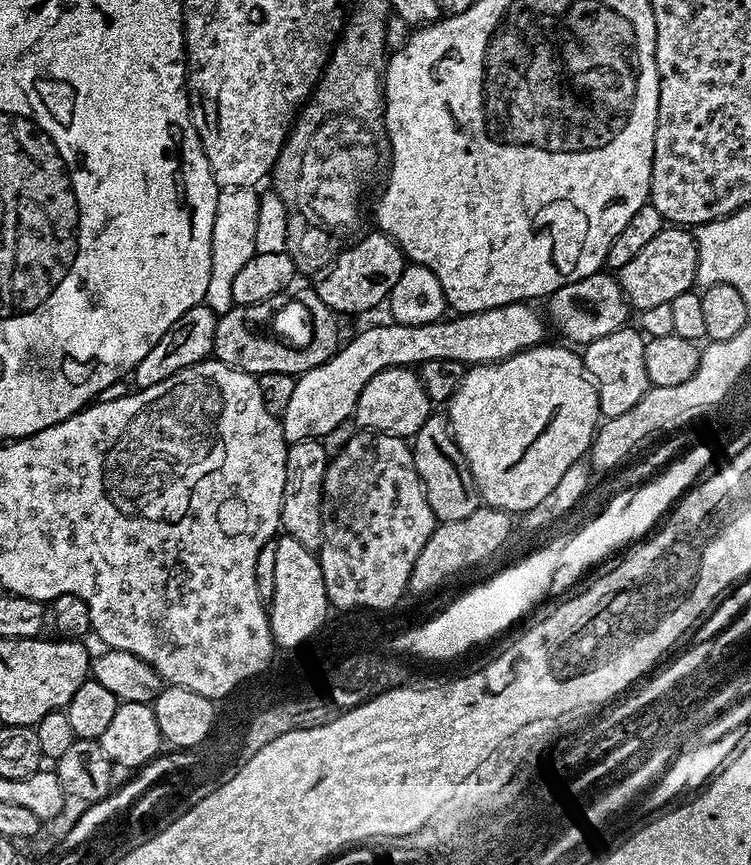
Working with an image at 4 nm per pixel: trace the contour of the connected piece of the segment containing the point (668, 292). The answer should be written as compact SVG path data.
M691 231L660 232L654 242L649 242L633 261L618 270L618 279L631 307L641 312L651 306L668 304L680 294L693 291L697 283L698 258L698 246Z

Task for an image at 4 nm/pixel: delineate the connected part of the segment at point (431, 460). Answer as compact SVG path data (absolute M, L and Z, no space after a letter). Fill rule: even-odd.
M447 415L428 416L415 436L411 437L410 447L416 473L430 502L430 510L436 515L437 521L458 522L470 518L470 514L474 514L474 510L481 507L480 491L476 489L466 458L452 436L452 425L449 424Z

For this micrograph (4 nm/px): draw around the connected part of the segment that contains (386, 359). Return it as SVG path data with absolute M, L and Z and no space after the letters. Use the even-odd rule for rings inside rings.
M521 302L519 304L507 304L501 308L491 308L485 312L469 312L467 314L456 314L453 315L453 320L448 320L449 318L441 318L435 320L433 324L397 324L395 322L387 322L388 324L376 324L373 328L364 328L352 341L345 343L341 347L340 351L334 353L332 357L326 362L322 362L322 366L314 366L314 370L306 370L302 375L296 377L296 385L294 386L294 395L290 398L289 404L286 405L286 410L284 411L282 417L282 427L284 430L284 439L288 441L289 444L303 444L305 442L315 441L317 438L322 438L326 434L330 434L330 430L334 430L338 426L349 423L353 419L356 403L358 402L358 394L362 394L362 389L365 388L366 382L370 382L370 378L374 378L374 374L378 374L382 370L387 368L406 368L409 366L419 366L430 362L434 358L446 358L447 360L456 360L459 364L465 366L471 366L474 364L492 364L495 360L505 360L510 358L514 354L518 354L522 350L527 348L533 348L536 344L541 343L545 339L544 336L544 324L546 328L546 320L543 315L540 316L535 312L533 305L528 302Z

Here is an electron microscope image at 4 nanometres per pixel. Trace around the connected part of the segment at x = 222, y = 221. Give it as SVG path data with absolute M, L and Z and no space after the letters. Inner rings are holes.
M234 188L220 193L212 231L212 277L204 295L204 303L214 313L229 312L234 307L234 274L238 274L238 270L242 270L242 266L246 266L246 262L257 255L254 240L258 227L259 202L259 195L250 188Z

